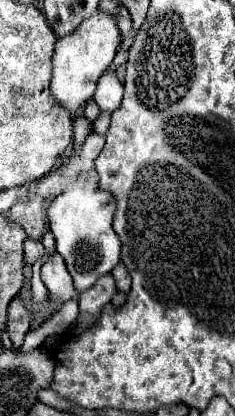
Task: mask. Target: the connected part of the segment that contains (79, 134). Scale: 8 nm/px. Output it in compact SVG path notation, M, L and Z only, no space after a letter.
M80 116L78 120L74 120L74 146L78 146L88 136L90 130L92 130L92 122L88 118Z

